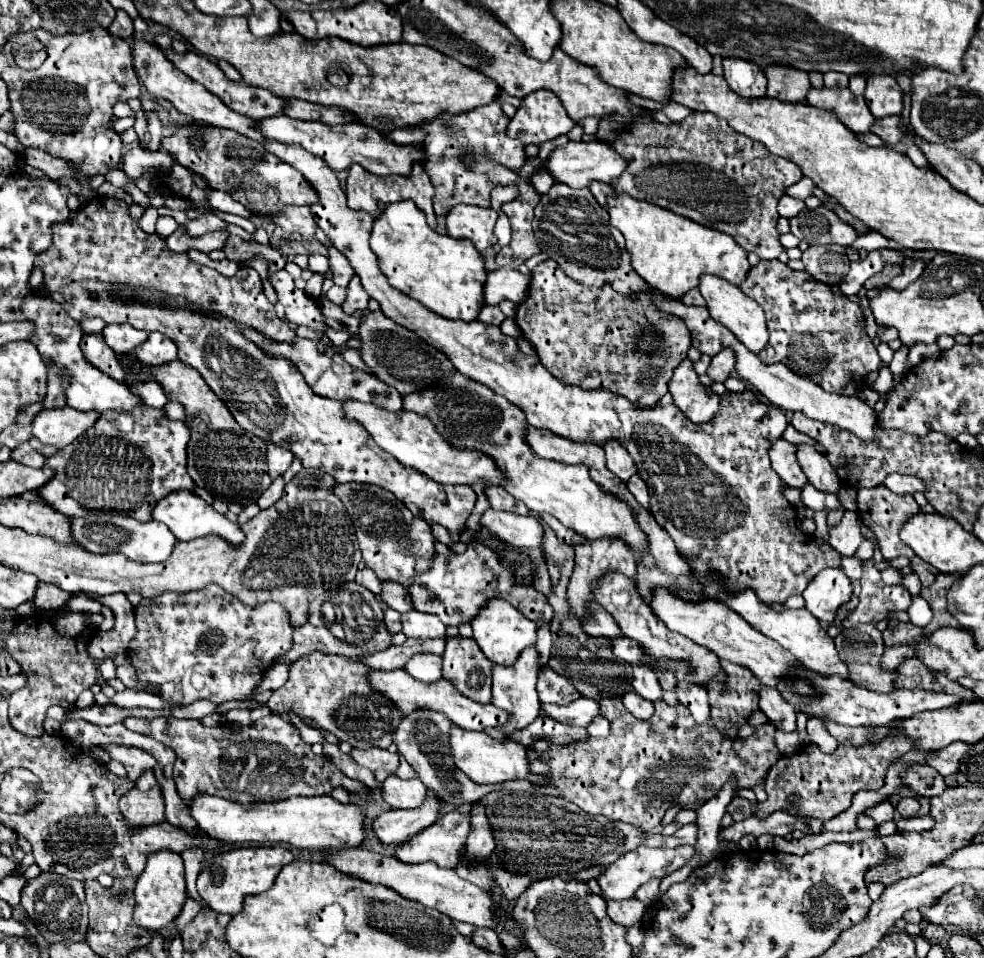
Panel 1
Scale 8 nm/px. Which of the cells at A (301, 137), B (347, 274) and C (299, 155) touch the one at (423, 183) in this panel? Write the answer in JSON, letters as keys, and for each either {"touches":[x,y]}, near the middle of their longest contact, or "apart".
{"A":{"touches":[385,175]},"B":"apart","C":{"touches":[355,208]}}

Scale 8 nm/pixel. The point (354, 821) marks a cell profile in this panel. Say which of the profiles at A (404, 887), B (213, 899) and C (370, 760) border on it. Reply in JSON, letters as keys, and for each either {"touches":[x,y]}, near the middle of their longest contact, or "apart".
{"A":{"touches":[347,847]},"B":{"touches":[272,845]},"C":"apart"}

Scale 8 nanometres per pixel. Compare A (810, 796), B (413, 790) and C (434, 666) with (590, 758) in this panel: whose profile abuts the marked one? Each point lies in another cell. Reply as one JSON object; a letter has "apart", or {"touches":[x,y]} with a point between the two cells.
{"A":{"touches":[770,767]},"B":"apart","C":"apart"}

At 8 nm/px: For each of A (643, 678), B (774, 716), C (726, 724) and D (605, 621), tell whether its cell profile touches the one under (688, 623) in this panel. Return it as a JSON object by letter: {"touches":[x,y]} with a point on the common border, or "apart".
{"A":"apart","B":{"touches":[768,685]},"C":{"touches":[745,667]},"D":"apart"}

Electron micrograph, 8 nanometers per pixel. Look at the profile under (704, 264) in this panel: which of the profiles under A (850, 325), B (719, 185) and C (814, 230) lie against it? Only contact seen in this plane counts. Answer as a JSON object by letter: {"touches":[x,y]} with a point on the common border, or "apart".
{"A":{"touches":[745,276]},"B":{"touches":[685,217]},"C":"apart"}

